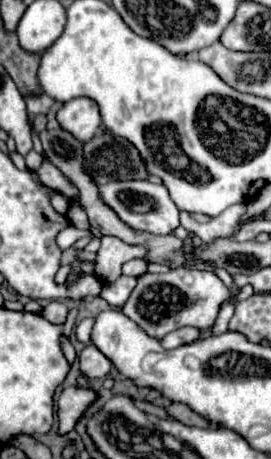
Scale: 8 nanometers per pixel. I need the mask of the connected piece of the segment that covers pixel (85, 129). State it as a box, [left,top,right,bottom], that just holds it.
[57,98,101,142]

